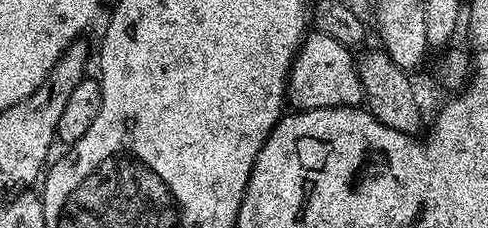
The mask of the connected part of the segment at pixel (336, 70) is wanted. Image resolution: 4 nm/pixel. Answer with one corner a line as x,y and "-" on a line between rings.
320,33
306,34
293,68
289,71
287,103
297,111
310,111
324,107
361,107
363,92
355,55
335,37

